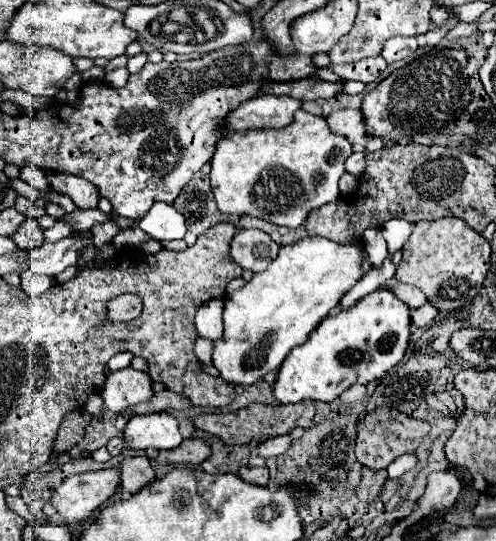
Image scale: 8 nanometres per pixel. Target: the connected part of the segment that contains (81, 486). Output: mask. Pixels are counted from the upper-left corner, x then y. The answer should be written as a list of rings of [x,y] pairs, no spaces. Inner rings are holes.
[[[106,469],[80,473],[64,479],[52,493],[50,503],[66,525],[78,525],[92,515],[120,485],[120,471]]]

